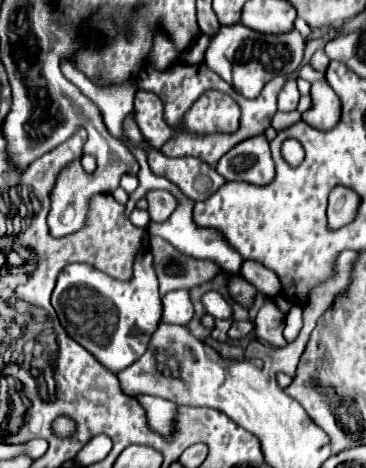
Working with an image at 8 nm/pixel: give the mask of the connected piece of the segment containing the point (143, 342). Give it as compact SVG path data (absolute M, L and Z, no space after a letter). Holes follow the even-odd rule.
M149 251L139 253L129 281L115 281L115 277L107 277L85 263L70 264L59 273L51 295L51 305L69 337L93 353L113 373L123 371L145 353L149 337L161 321L159 281L151 263L153 255ZM81 287L85 287L85 295L79 293Z

